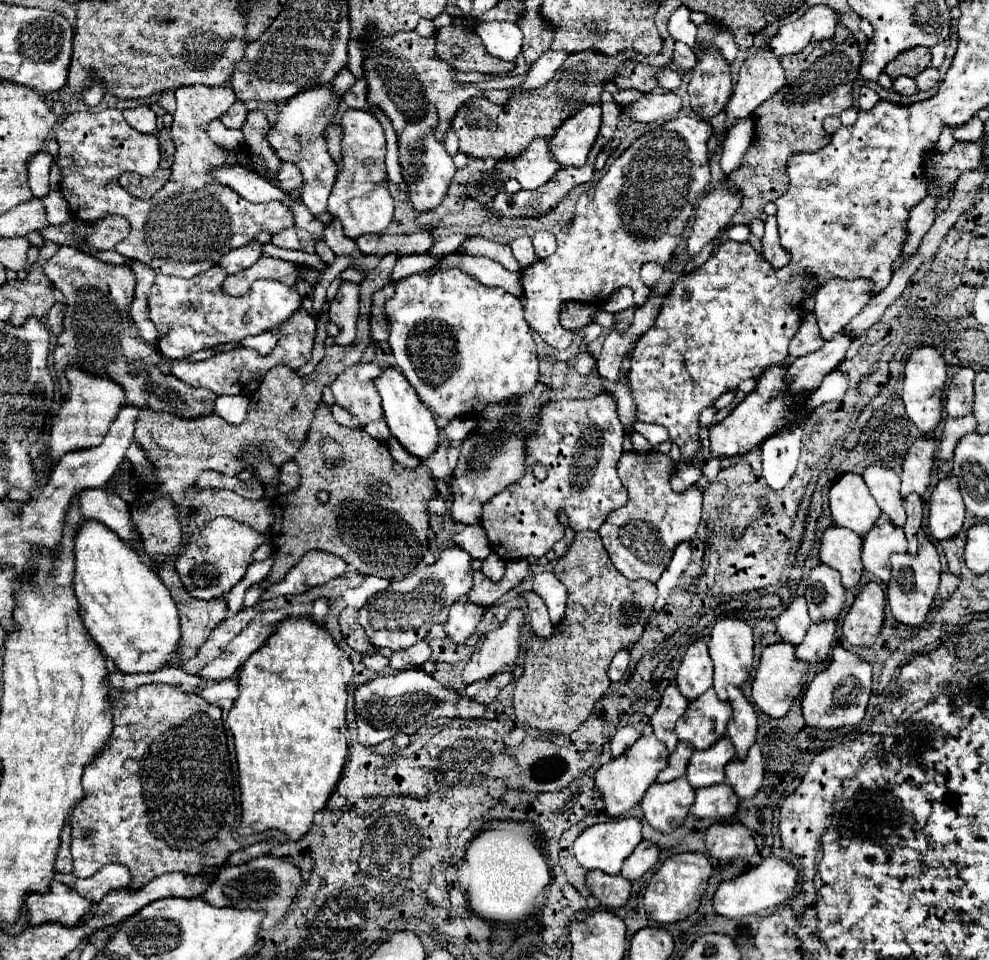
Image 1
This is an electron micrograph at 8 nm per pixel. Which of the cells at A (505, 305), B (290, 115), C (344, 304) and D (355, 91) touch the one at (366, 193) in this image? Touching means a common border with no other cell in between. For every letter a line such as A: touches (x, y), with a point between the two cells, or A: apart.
A: apart
B: touches (330, 191)
C: apart
D: touches (356, 108)

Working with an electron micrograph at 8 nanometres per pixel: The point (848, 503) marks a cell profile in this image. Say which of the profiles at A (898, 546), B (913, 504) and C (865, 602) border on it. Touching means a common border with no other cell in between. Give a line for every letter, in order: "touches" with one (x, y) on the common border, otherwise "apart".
A: touches (871, 527)
B: apart
C: apart

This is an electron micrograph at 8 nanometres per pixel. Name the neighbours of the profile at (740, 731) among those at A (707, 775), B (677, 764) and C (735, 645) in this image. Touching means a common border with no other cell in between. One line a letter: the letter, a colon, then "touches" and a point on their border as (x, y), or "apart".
A: touches (732, 744)
B: apart
C: touches (727, 692)

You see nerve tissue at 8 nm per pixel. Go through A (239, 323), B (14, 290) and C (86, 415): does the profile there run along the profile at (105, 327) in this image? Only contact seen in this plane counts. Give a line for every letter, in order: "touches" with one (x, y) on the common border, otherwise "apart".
A: touches (158, 351)
B: touches (45, 274)
C: touches (96, 376)

